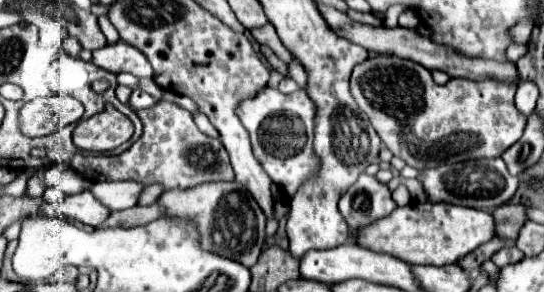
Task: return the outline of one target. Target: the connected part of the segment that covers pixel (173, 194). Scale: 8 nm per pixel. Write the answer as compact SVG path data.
M211 181L211 183L201 183L189 189L169 189L161 195L161 203L165 203L165 207L169 209L169 217L191 217L195 219L199 231L201 231L201 247L209 249L213 253L219 253L223 257L229 257L233 261L239 261L245 267L253 267L263 243L265 243L265 213L261 211L261 207L257 205L257 201L251 197L251 193L237 181Z

